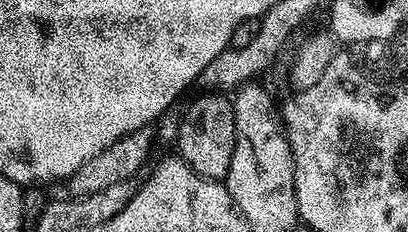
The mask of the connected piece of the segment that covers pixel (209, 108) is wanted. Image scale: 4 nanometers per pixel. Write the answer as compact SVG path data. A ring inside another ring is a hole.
M206 90L186 108L178 120L177 155L186 165L206 180L225 181L228 166L232 166L232 150L236 146L234 106L229 95L217 90Z

